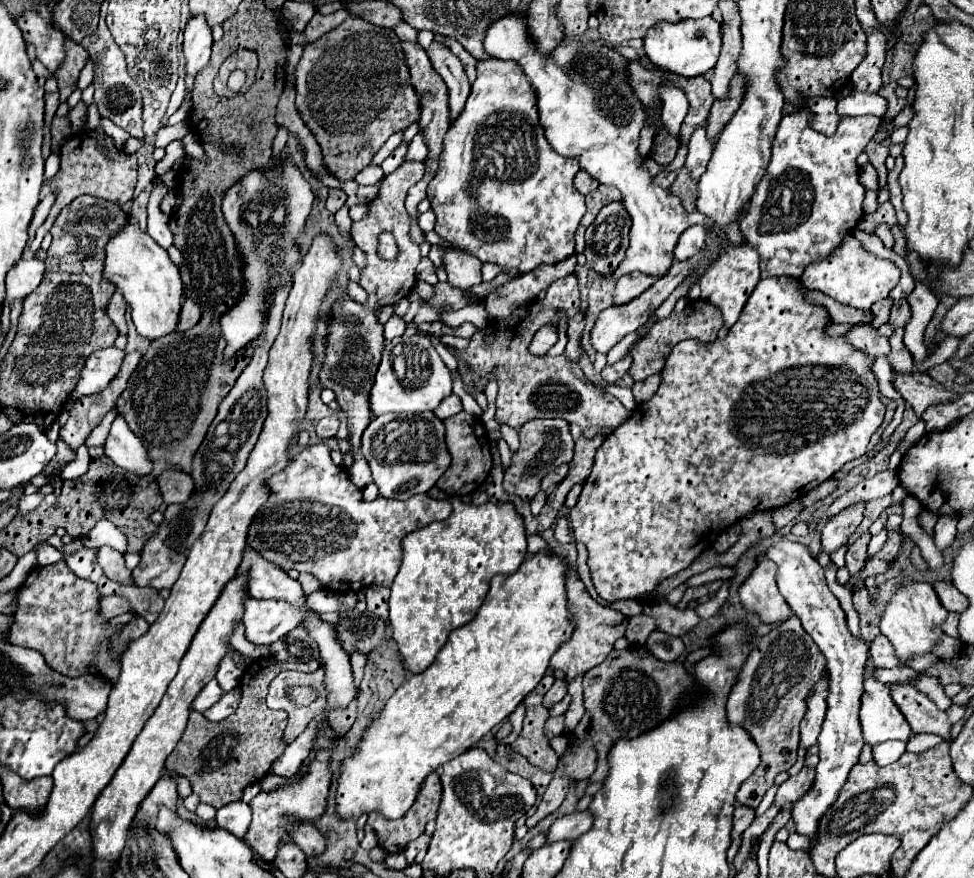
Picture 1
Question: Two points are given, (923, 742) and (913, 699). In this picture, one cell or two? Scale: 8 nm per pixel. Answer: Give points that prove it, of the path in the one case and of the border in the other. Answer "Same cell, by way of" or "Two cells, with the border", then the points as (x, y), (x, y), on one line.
Two cells, with the border (913, 734), (933, 733), (942, 736), (943, 740)

